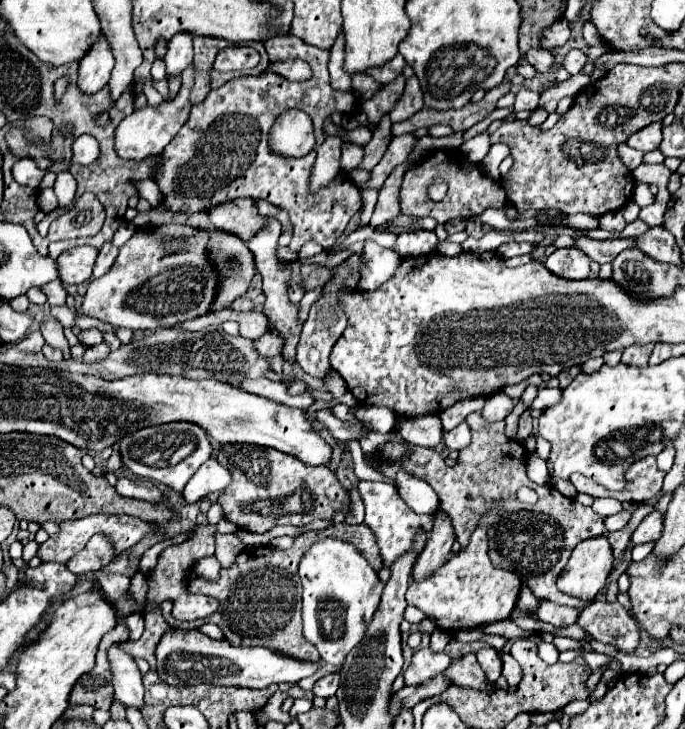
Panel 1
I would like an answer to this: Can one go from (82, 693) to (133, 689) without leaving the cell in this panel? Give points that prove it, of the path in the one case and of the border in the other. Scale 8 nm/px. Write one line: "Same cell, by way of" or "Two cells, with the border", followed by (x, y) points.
Two cells, with the border (113, 644), (107, 650), (107, 662), (110, 662), (111, 680), (114, 686), (115, 693), (114, 697)

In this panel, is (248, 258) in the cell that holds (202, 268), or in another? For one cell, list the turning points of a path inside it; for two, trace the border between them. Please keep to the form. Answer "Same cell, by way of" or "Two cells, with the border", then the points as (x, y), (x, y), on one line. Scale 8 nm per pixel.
Two cells, with the border (210, 232), (210, 240), (208, 243), (209, 256), (212, 265), (219, 271), (220, 274), (218, 294), (215, 298), (214, 304), (212, 305), (211, 311)

